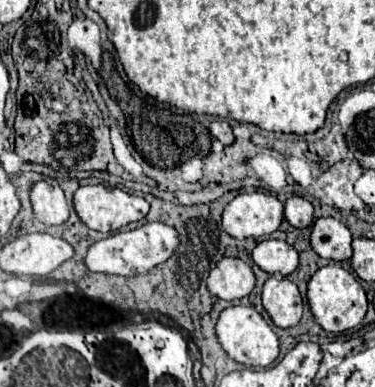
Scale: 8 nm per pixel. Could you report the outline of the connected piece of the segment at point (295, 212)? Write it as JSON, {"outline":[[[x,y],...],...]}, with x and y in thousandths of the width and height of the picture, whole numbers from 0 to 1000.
{"outline":[[[779,504],[757,519],[757,566],[789,587],[789,592],[811,592],[821,587],[832,571],[837,571],[837,540],[832,540],[832,525],[811,509],[795,509],[795,504]]]}

